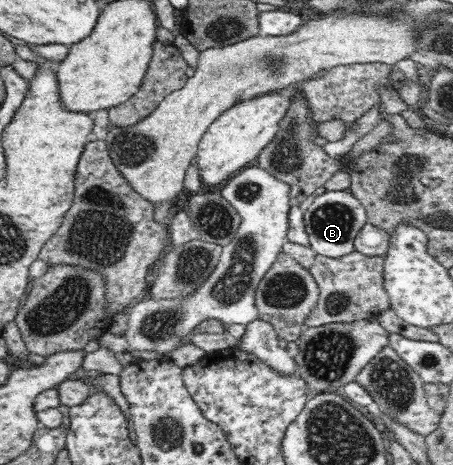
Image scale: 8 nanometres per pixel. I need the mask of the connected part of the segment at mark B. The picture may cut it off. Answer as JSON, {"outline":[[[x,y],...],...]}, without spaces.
{"outline":[[[328,191],[314,198],[304,214],[305,228],[310,238],[311,249],[316,254],[340,259],[355,251],[358,232],[367,224],[367,211],[362,202],[352,194],[341,191]]]}

